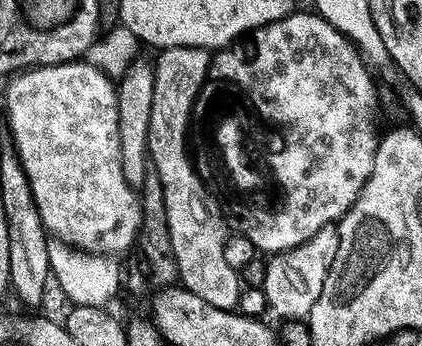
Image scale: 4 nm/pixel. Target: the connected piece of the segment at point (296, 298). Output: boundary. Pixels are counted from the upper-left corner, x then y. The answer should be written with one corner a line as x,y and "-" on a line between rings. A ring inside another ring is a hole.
338,227
322,228
304,244
298,244
288,252
274,253
268,259
271,261
263,272
263,296
268,306
280,316
280,321
299,322
313,310
313,302
317,302
321,286
325,286
329,266
333,266
333,258
337,258
338,241

